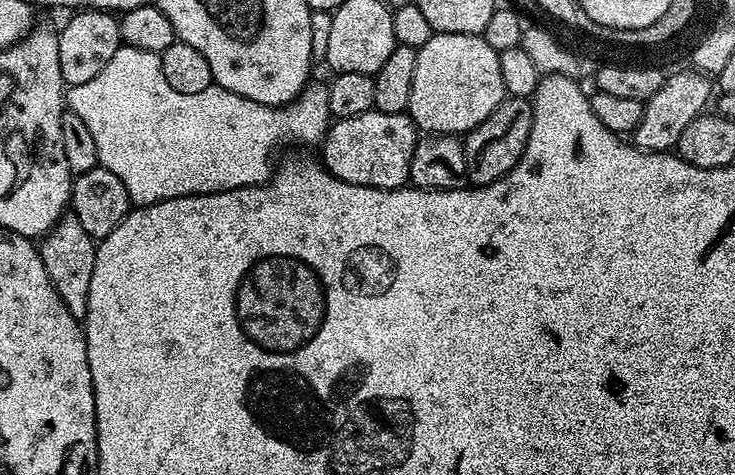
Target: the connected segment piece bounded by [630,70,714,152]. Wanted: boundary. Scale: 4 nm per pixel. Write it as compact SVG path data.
M687 70L688 72L676 72L665 79L664 84L658 90L658 94L654 94L645 103L644 113L642 114L642 122L638 122L638 126L630 133L631 143L635 144L644 152L672 152L676 147L678 138L682 138L682 130L686 130L686 126L690 126L690 122L694 122L694 118L698 118L705 111L704 108L713 99L711 90L714 90L707 75L695 70Z

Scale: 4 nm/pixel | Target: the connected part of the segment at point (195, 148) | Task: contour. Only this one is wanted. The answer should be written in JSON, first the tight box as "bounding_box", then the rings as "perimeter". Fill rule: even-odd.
{"bounding_box":[66,46,334,206],"perimeter":[[[121,46],[90,82],[71,85],[66,92],[66,104],[90,130],[97,146],[99,167],[122,178],[129,201],[136,206],[269,183],[274,175],[272,155],[279,144],[297,140],[300,144],[319,145],[334,120],[327,83],[309,82],[292,103],[283,106],[242,98],[242,94],[219,88],[215,83],[201,92],[186,94],[166,82],[160,53],[127,46]]]}

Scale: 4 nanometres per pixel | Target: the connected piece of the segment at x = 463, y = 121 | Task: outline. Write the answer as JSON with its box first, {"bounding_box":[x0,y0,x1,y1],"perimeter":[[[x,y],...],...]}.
{"bounding_box":[407,32,506,134],"perimeter":[[[437,32],[426,42],[426,46],[419,48],[416,54],[416,65],[414,66],[414,86],[410,90],[410,102],[408,103],[407,115],[411,116],[413,124],[424,134],[467,134],[472,128],[478,127],[484,119],[495,110],[503,100],[506,93],[502,86],[502,70],[498,67],[500,54],[495,52],[483,35],[471,36],[470,34],[450,34],[449,32]]]}

